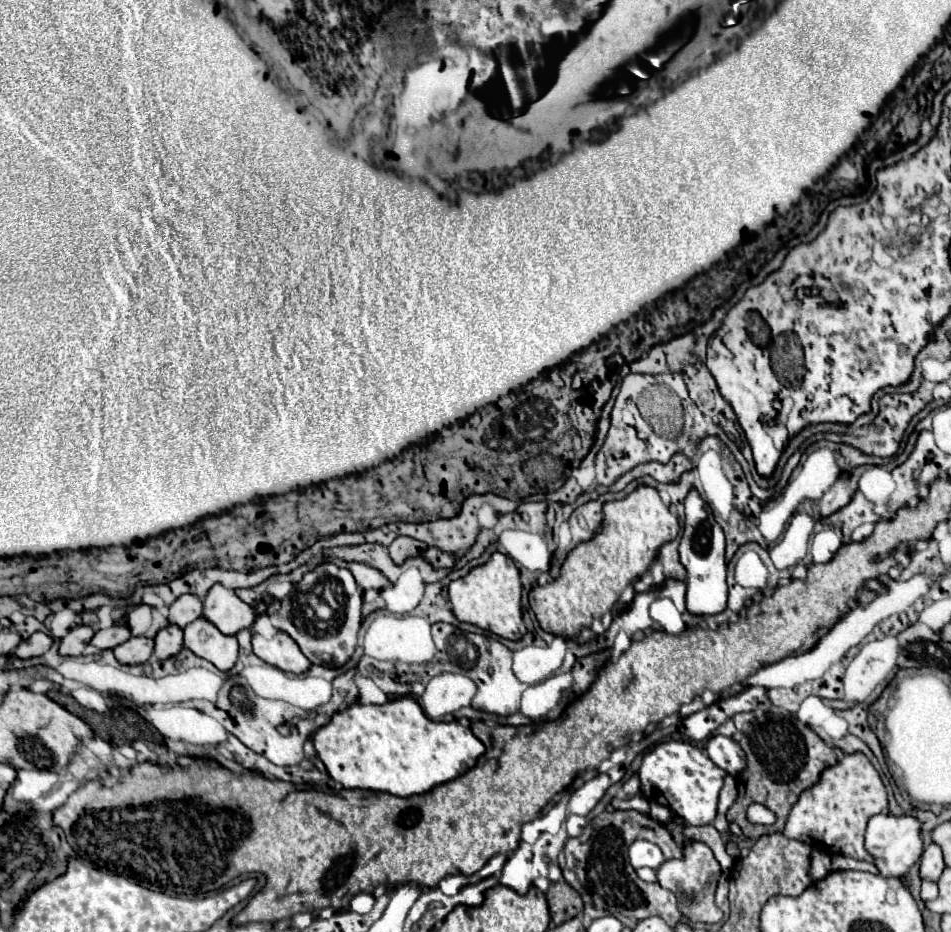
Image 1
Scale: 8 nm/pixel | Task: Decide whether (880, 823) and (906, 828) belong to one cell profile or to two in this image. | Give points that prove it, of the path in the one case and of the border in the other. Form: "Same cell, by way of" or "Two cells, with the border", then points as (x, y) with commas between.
Same cell, by way of (903, 829)

